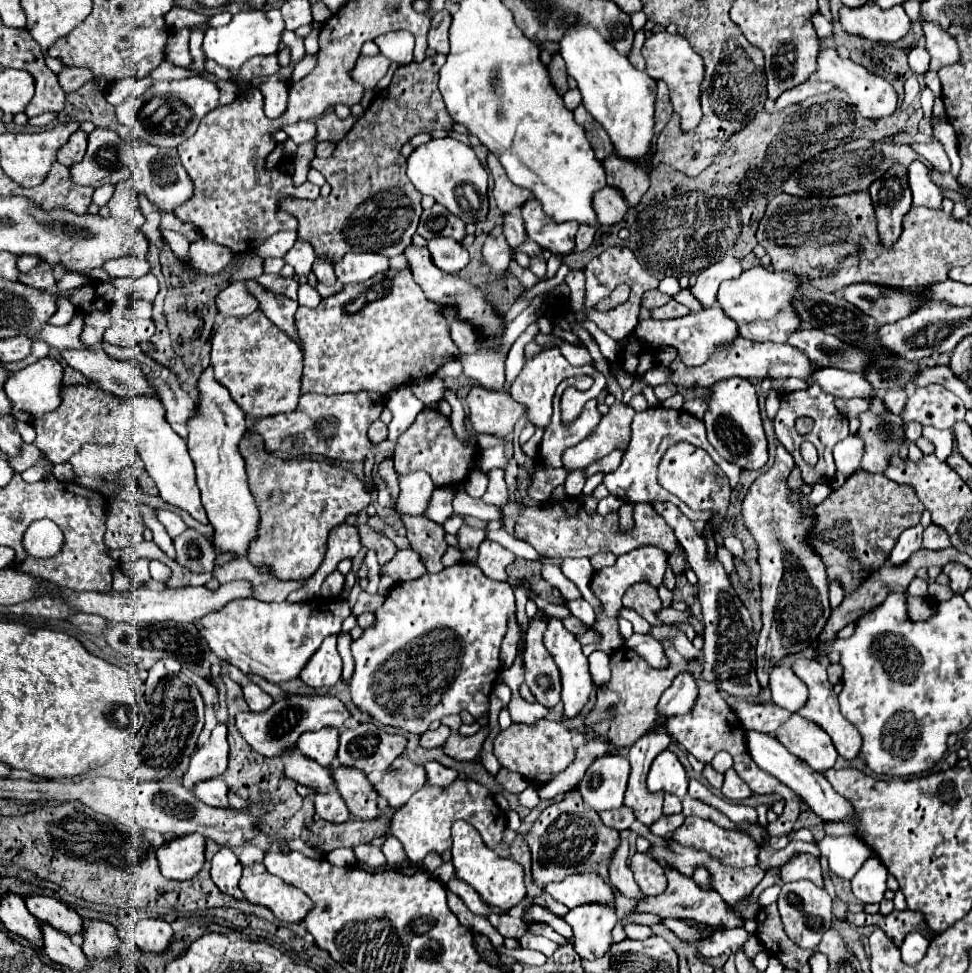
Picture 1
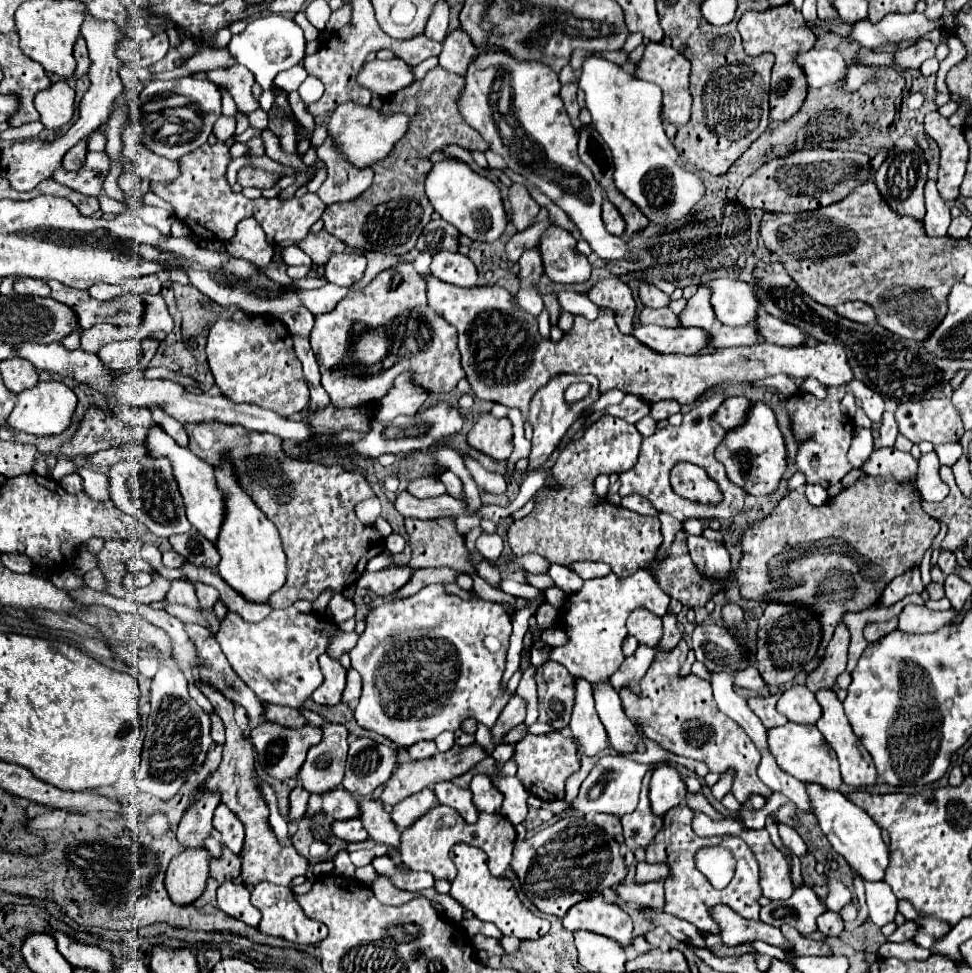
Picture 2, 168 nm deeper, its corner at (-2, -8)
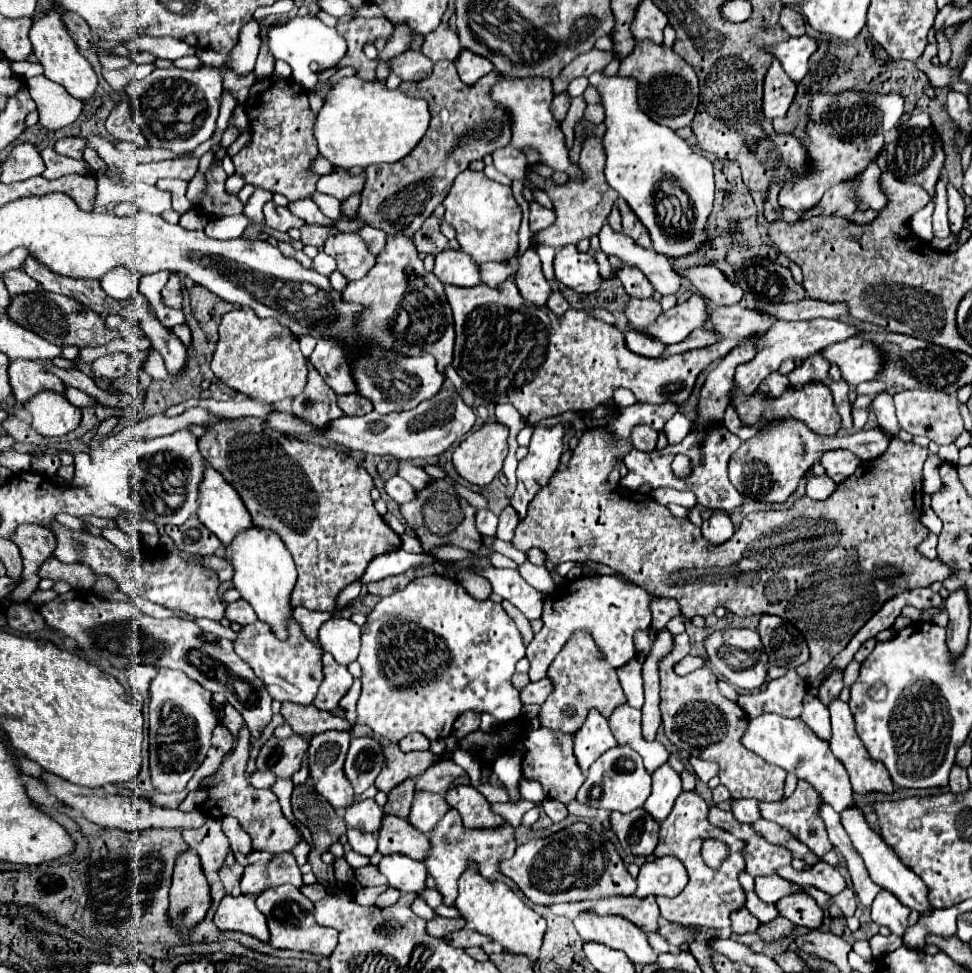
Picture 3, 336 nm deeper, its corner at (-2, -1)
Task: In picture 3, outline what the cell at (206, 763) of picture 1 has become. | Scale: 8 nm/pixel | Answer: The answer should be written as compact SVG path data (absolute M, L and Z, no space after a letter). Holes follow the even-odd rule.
M207 818L207 824L203 824L201 828L181 830L181 834L189 848L199 854L205 874L215 872L223 866L223 860L229 852L229 840L221 830L219 820Z

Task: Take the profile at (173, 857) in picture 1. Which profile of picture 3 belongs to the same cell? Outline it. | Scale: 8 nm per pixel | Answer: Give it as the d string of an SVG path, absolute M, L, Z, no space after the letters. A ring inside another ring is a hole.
M185 850L175 860L169 900L169 918L183 930L193 928L205 918L205 912L211 904L209 882L199 866L199 856L193 850Z

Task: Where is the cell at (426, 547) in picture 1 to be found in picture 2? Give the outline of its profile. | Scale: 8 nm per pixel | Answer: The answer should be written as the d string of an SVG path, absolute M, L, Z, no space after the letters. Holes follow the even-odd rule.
M405 519L405 529L409 535L409 545L413 549L413 557L409 567L423 569L423 567L451 567L461 569L463 573L473 573L473 563L469 559L469 553L465 549L465 537L459 535L455 527L455 519Z

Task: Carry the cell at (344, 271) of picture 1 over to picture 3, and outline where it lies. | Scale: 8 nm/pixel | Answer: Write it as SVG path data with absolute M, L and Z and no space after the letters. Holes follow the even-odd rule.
M337 234L325 242L325 254L335 258L337 270L347 280L363 278L375 264L375 256L367 250L359 234Z

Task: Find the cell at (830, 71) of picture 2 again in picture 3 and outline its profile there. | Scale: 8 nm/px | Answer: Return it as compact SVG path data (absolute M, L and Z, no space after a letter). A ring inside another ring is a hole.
M799 36L799 38L789 38L787 42L773 46L771 50L775 58L783 64L789 78L801 82L809 72L808 61L817 50L817 42L809 36Z

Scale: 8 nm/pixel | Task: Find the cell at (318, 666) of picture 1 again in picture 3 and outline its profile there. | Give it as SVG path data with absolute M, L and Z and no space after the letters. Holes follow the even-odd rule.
M329 652L323 654L323 672L325 672L325 680L319 688L313 704L319 710L333 710L339 706L339 700L353 684L353 676L347 670L347 666L337 664Z

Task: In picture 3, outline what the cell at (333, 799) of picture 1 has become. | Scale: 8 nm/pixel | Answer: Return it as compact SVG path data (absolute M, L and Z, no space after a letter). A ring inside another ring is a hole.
M347 830L347 838L349 838L349 844L355 852L363 854L363 856L373 856L377 852L377 838L373 834L363 834L361 830Z

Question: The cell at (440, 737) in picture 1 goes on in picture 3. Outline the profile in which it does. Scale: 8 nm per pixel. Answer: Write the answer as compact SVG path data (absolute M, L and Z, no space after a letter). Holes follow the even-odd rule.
M419 732L407 734L407 736L399 742L399 748L401 748L403 752L411 752L411 750L429 750L429 746L431 746L431 740L429 740L427 736L419 734Z

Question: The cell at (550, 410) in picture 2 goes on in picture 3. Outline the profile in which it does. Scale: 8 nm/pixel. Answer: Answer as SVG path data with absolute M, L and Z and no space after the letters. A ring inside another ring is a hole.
M561 422L555 426L535 426L529 454L517 466L517 490L511 498L511 506L517 510L519 518L525 518L527 504L555 474L563 452L563 436L565 426Z

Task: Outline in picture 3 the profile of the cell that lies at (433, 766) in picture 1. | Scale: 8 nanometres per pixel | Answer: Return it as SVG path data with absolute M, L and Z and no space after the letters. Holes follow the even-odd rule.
M459 784L449 788L445 792L445 800L449 806L459 810L463 824L467 828L493 828L503 822L501 816L489 810L489 802L485 800L485 796L469 784Z

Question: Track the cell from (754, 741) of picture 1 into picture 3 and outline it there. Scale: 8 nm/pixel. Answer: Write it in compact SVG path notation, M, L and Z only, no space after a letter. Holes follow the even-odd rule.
M849 806L839 816L841 816L841 822L843 822L843 828L847 830L847 836L851 838L851 844L855 846L855 852L863 858L863 864L865 864L871 880L875 880L881 888L893 892L911 910L917 910L917 912L929 910L931 904L927 902L927 888L925 888L925 884L919 880L919 876L915 876L911 870L907 870L907 866L903 866L903 862L899 862L899 856L895 854L895 850L891 850L891 846L887 846L883 836L877 834L875 830L871 830L871 826L865 820L861 808Z

